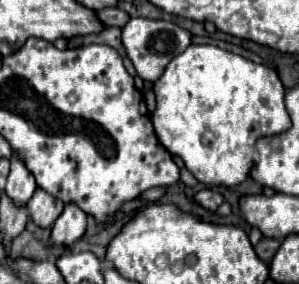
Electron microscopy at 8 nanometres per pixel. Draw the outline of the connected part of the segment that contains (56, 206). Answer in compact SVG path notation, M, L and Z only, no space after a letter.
M37 188L33 198L27 204L27 210L29 210L31 220L39 228L49 228L55 224L55 218L59 218L59 214L63 212L63 202L55 200L53 196L49 196L41 188Z

